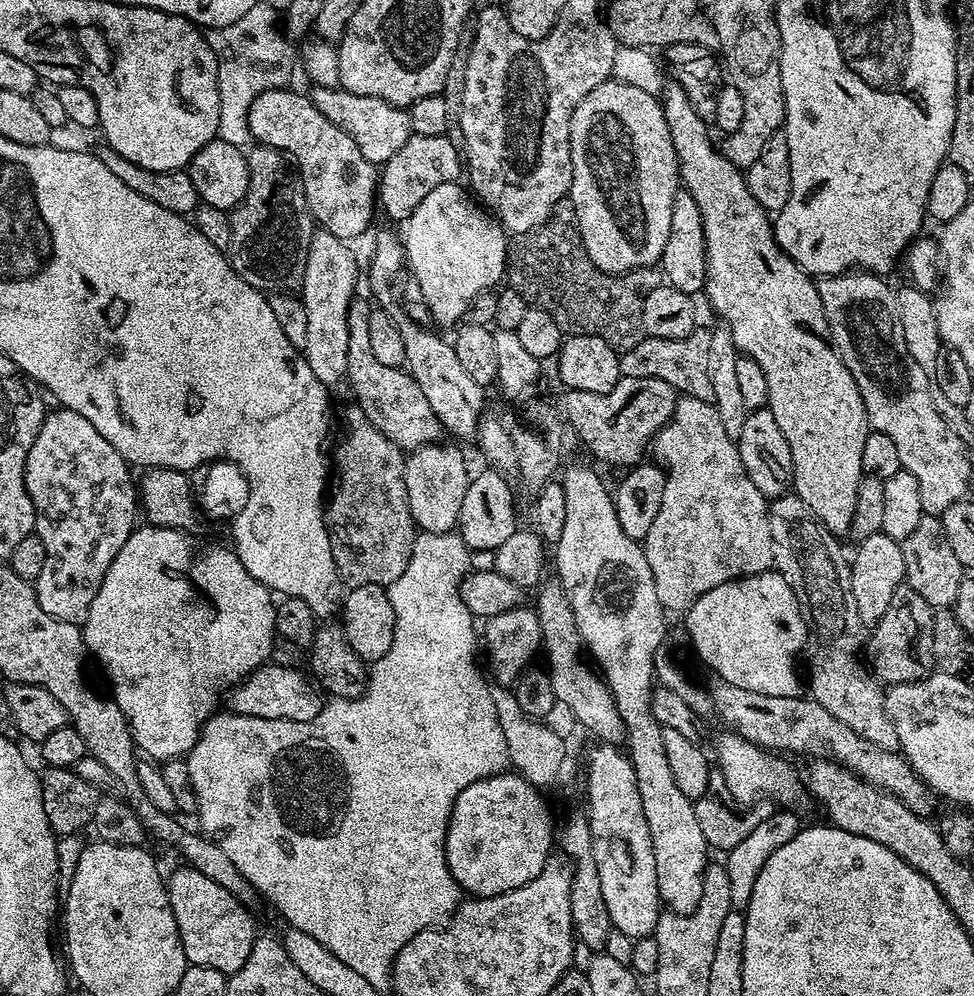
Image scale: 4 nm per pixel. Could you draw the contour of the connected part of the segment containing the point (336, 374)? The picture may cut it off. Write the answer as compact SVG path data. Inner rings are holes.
M323 230L312 233L306 258L306 274L302 299L306 306L306 346L302 350L310 370L318 382L335 386L348 375L346 370L347 345L350 342L348 311L356 292L356 256L349 245L334 234Z

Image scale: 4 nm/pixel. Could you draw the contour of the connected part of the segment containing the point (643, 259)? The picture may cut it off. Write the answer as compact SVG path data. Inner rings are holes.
M609 78L578 102L574 118L570 118L570 158L570 199L590 262L594 262L598 270L617 274L659 265L662 250L666 250L666 238L670 238L670 210L682 188L678 158L663 103L645 90Z

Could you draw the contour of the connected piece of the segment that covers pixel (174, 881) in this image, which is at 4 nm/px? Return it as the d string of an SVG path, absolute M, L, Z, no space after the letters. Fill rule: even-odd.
M176 868L166 883L170 910L174 910L174 922L178 922L182 950L189 965L210 966L225 974L242 970L258 935L256 924L248 913L251 911L245 904L218 882L206 878L206 874L197 868Z

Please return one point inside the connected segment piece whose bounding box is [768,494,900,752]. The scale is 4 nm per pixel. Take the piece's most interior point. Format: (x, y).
(804, 552)

